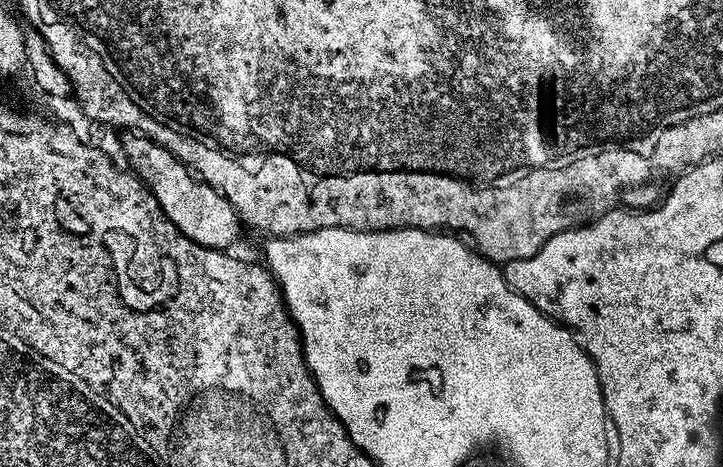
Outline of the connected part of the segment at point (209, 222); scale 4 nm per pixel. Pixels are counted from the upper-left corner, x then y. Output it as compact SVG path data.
M128 134L124 140L124 156L128 159L127 167L144 181L152 197L160 204L160 209L168 215L168 220L186 238L198 242L207 248L231 249L231 244L240 236L242 221L234 206L220 191L204 183L199 176L193 174L173 152L166 150L162 145L155 144L143 134Z

